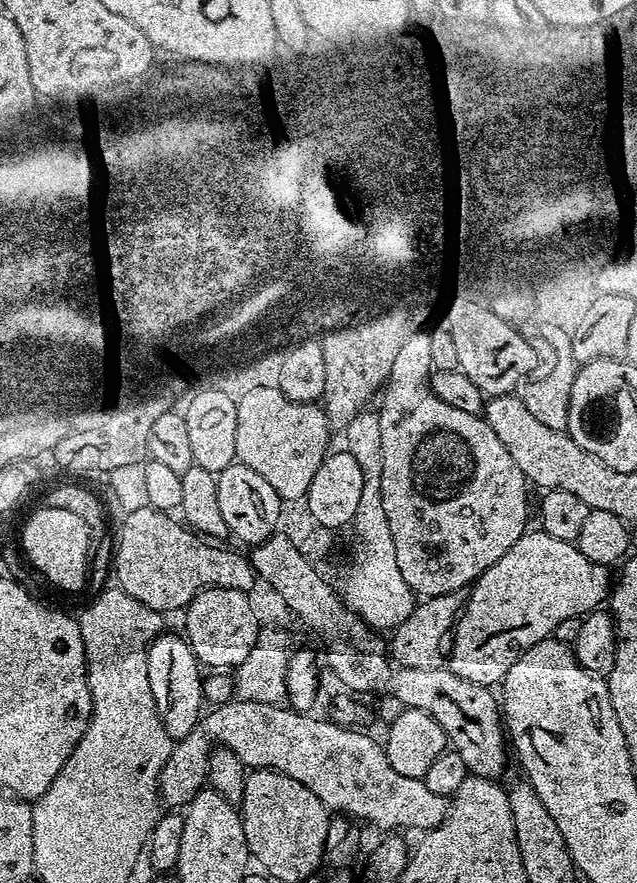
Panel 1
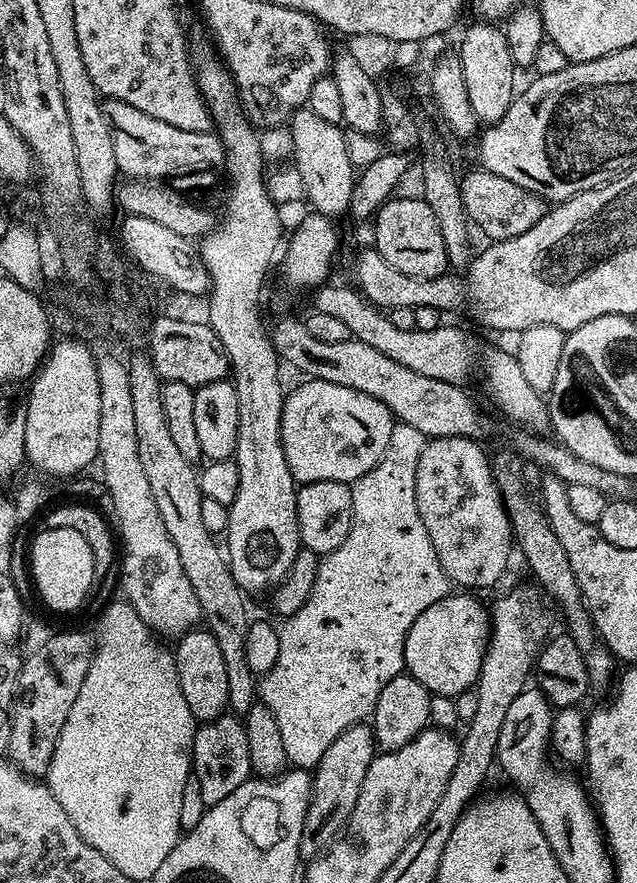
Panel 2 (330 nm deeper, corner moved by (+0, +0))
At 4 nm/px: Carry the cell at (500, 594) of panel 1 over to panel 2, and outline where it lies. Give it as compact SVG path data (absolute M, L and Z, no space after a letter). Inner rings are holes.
M460 590L455 594L444 596L430 610L422 610L410 626L410 634L406 634L404 643L404 667L407 675L412 676L432 696L458 697L463 692L469 691L475 685L477 678L482 670L484 655L488 649L488 635L492 632L492 621L489 609L486 604L479 600L479 595L469 594L467 591Z

